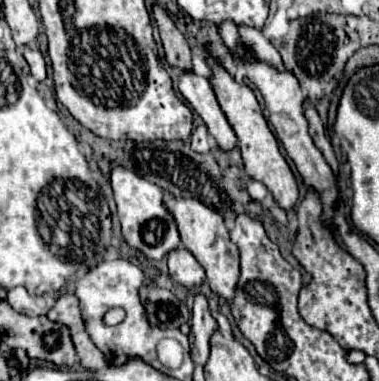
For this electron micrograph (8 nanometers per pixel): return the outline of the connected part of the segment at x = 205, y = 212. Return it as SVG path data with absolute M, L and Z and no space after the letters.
M167 197L165 199L167 211L177 219L177 231L181 235L183 247L187 247L195 259L201 263L201 267L207 273L209 287L223 299L231 299L235 291L235 283L239 279L239 249L229 239L229 231L225 227L223 217L213 211L211 207L205 207L205 203L197 199L185 199L185 197Z

